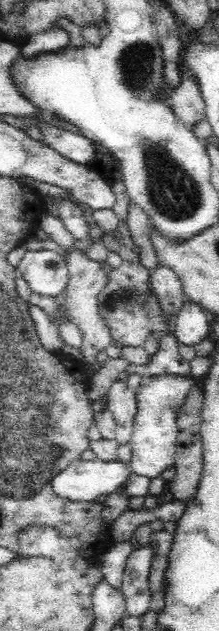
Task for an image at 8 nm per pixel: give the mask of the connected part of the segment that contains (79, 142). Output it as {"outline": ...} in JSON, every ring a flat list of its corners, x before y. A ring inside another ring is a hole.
{"outline":[[44,129,46,145,78,165,92,166,96,158,93,141,79,132]]}

